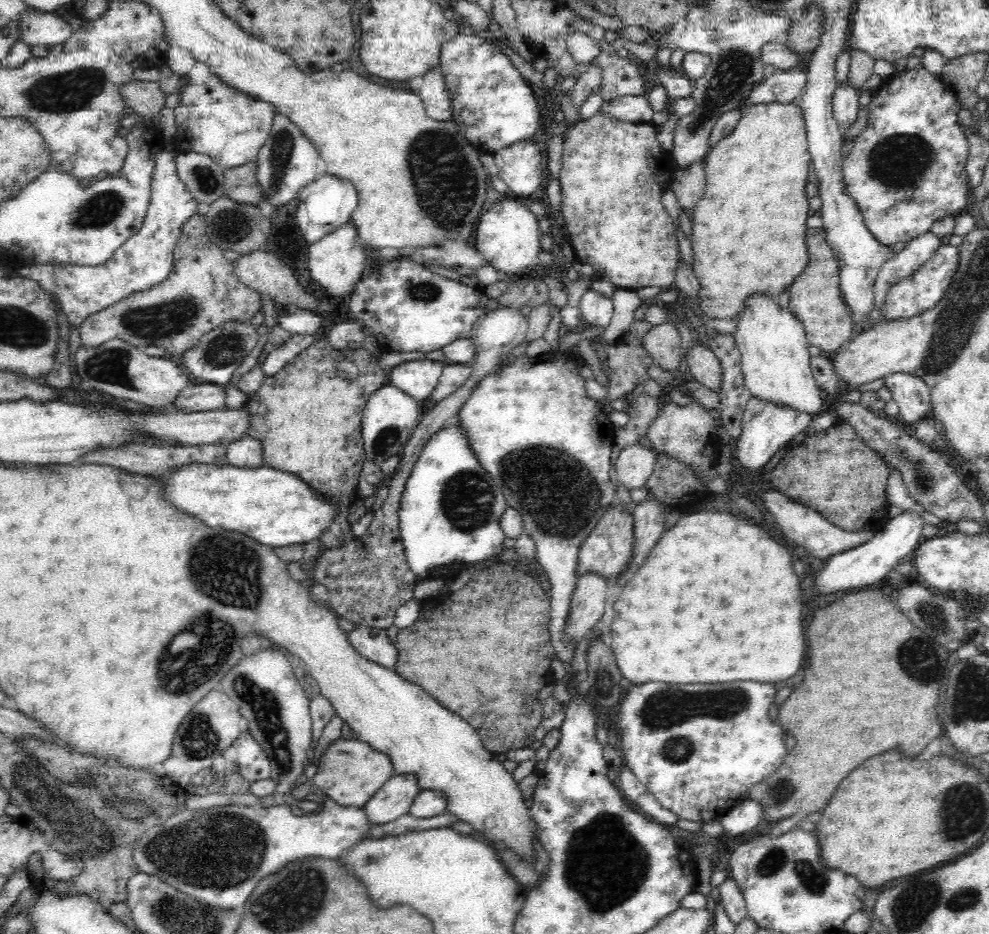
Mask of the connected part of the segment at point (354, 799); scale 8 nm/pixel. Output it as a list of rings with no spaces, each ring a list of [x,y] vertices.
[[[341,737],[328,744],[324,754],[317,759],[317,768],[318,771],[311,782],[342,807],[363,808],[374,793],[395,776],[390,756],[375,751],[367,742],[358,739],[346,740]]]

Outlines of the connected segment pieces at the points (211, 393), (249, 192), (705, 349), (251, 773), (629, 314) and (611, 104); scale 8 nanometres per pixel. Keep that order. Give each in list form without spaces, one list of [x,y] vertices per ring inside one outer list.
[[[215,384],[189,385],[174,407],[184,411],[216,410],[226,407],[226,389]]]
[[[255,161],[242,166],[223,169],[225,196],[239,203],[258,205],[264,201],[257,180],[255,180]]]
[[[697,338],[691,351],[685,353],[693,378],[704,388],[720,393],[722,388],[722,363],[708,346]]]
[[[243,731],[233,746],[236,747],[237,762],[244,779],[253,783],[271,778],[269,758],[248,731]]]
[[[618,289],[613,299],[613,315],[610,325],[603,333],[604,340],[614,344],[626,330],[628,324],[634,320],[633,310],[642,306],[643,299],[637,294],[637,291],[628,289]]]
[[[646,94],[622,96],[616,100],[605,101],[602,109],[616,119],[630,122],[650,123],[655,113]]]

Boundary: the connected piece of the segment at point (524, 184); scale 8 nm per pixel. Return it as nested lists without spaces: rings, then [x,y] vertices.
[[[522,140],[494,152],[497,177],[503,180],[514,196],[532,194],[542,182],[540,149],[533,140]]]

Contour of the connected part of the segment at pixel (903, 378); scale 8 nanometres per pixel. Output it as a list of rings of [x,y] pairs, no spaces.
[[[894,372],[883,377],[884,386],[891,393],[894,403],[900,407],[899,414],[906,422],[916,422],[916,420],[924,419],[926,411],[930,410],[930,390],[926,383],[910,373]]]

